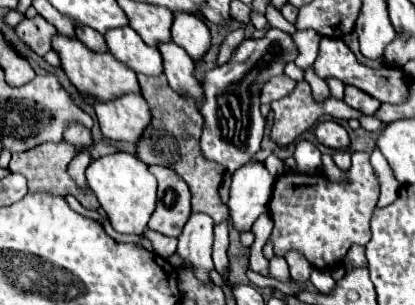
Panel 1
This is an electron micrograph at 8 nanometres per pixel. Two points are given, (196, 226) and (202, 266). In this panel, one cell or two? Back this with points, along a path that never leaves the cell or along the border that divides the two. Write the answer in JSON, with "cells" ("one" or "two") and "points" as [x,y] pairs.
{"cells":"one","points":[[202,246]]}

